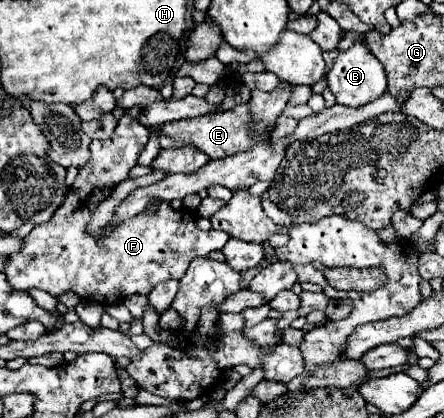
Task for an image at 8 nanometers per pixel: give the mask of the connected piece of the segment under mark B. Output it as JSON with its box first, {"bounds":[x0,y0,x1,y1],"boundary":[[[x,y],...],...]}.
{"bounds":[327,42,387,108],"boundary":[[[359,42],[337,56],[331,72],[327,74],[327,82],[335,100],[351,108],[359,108],[359,104],[365,104],[367,100],[375,100],[375,96],[381,96],[387,90],[387,76],[381,62],[369,52],[365,44]]]}

